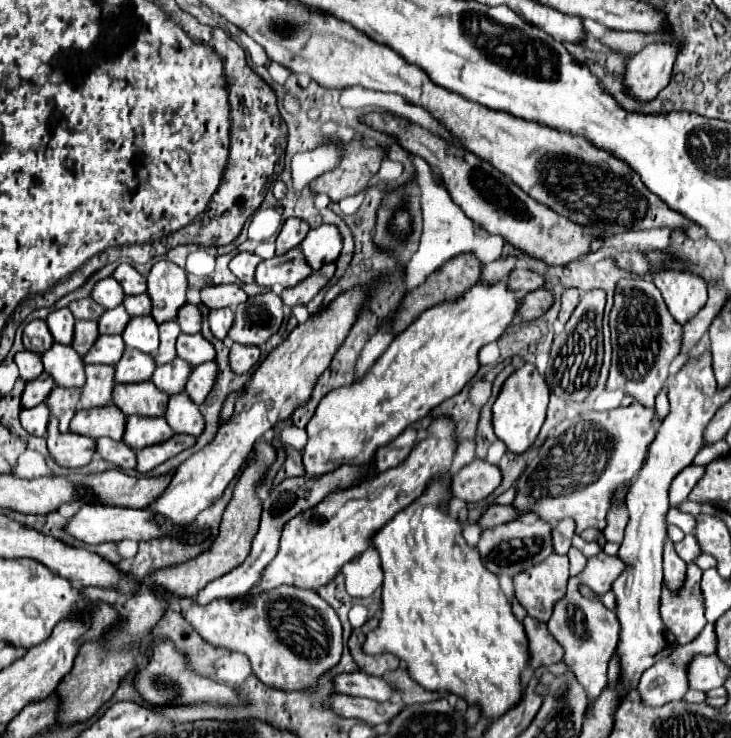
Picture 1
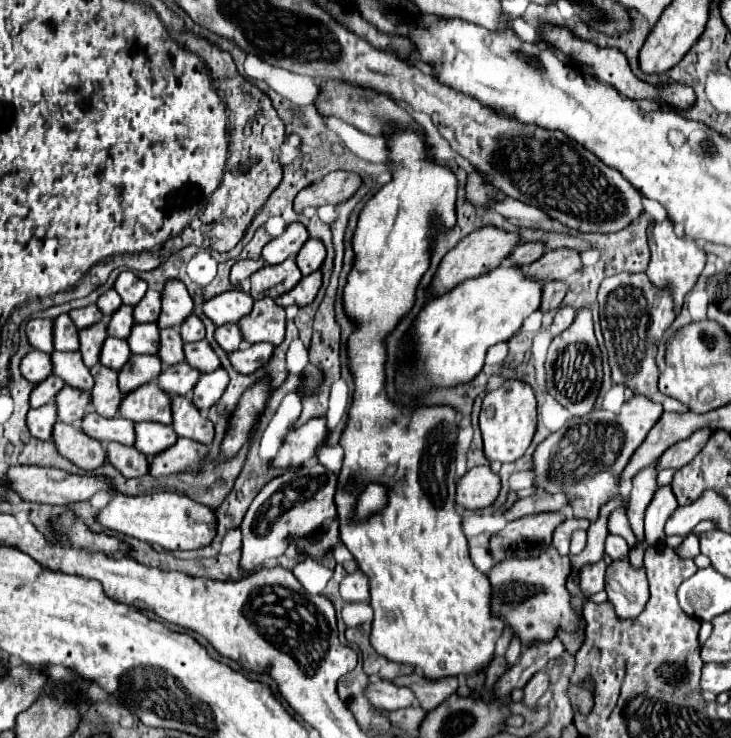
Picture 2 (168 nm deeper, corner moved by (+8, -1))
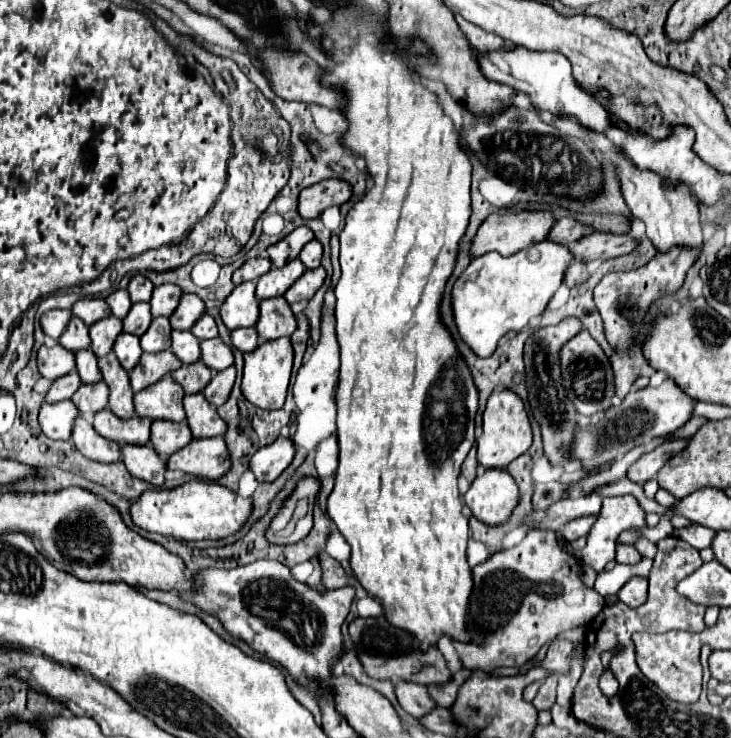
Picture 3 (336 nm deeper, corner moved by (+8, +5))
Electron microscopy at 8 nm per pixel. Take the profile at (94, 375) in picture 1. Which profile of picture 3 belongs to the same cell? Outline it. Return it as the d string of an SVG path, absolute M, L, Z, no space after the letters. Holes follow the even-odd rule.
M114 353L98 359L100 371L104 375L106 385L110 387L110 411L122 419L130 419L134 415L134 393L130 389L130 379Z

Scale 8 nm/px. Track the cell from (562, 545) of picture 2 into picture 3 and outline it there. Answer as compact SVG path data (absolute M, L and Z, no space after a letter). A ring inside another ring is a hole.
M590 515L590 517L580 517L580 519L574 519L574 521L566 523L566 525L562 527L564 539L566 539L566 541L574 541L574 539L578 539L578 537L588 535L596 519L598 519L596 515Z

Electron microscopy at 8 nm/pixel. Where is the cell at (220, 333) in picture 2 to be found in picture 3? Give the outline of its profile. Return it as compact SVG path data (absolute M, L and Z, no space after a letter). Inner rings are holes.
M248 327L248 329L234 329L230 333L232 337L232 343L234 347L238 347L242 353L250 353L254 351L258 345L260 345L260 339L258 339L258 331L254 327Z

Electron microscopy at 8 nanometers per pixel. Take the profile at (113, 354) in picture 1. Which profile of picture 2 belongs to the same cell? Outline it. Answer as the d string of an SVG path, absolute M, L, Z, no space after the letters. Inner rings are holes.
M108 337L102 345L102 351L100 351L100 363L114 369L114 371L120 371L122 365L128 361L130 357L130 349L128 349L128 343L124 339L116 339L116 337Z

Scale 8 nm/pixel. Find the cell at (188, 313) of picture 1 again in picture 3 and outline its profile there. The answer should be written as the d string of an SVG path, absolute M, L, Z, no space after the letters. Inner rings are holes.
M206 313L198 319L198 323L190 329L200 341L204 339L212 339L212 337L218 337L218 327L216 327L216 321Z

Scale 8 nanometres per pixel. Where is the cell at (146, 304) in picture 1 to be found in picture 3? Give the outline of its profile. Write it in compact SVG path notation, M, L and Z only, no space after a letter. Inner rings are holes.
M160 285L154 289L150 305L152 305L152 315L154 317L170 317L172 311L176 311L180 303L182 289L176 285Z

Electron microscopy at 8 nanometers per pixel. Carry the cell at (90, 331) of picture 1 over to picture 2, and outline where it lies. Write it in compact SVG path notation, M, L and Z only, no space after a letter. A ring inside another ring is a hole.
M102 321L94 323L92 327L80 329L78 335L80 335L80 353L82 353L82 359L84 359L84 365L86 367L96 365L102 343L106 339L106 325Z

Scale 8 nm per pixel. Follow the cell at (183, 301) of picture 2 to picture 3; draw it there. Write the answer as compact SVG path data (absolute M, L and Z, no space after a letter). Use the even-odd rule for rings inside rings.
M184 293L182 299L180 299L180 305L178 309L172 313L170 317L170 323L174 329L192 329L194 323L204 315L206 307L204 307L204 301L198 297L198 295L190 295L190 293Z

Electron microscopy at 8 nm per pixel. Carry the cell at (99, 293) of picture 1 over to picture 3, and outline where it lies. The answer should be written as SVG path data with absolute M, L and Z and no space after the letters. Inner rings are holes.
M124 289L110 293L110 295L106 297L106 301L108 301L110 309L112 309L112 315L116 315L118 319L124 319L124 317L128 315L130 307L132 307L130 295L128 295L128 291L124 291Z

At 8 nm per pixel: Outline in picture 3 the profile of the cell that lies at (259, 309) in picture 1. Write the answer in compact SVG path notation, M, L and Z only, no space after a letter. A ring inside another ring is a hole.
M272 297L260 303L260 319L256 329L262 343L280 339L284 335L292 335L296 327L296 317L284 297Z

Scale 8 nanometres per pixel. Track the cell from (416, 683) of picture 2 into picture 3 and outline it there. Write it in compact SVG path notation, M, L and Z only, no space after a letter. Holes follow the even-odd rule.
M462 669L462 671L454 673L454 677L452 677L450 683L446 683L446 685L430 685L428 687L428 691L434 697L434 701L438 703L438 707L446 707L446 709L452 707L452 703L456 701L458 689L468 679L468 675L470 675L470 671L468 669Z

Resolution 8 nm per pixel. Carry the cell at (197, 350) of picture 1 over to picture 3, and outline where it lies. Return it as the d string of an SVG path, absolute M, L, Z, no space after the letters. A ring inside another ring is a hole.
M220 337L216 339L206 339L200 343L202 347L202 361L212 369L212 371L224 371L230 365L234 365L234 355L232 347L226 345Z

